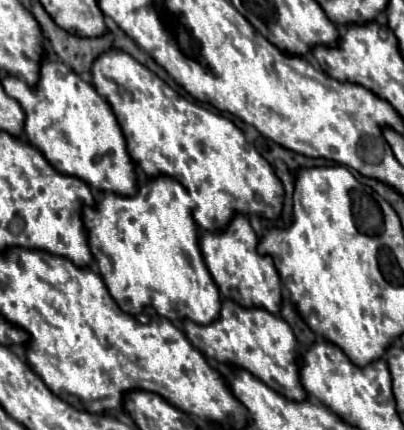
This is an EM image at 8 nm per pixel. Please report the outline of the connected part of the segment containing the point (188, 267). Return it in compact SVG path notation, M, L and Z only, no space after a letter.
M158 177L140 181L134 197L104 193L96 207L84 209L84 225L100 275L118 305L138 319L146 317L148 307L170 321L190 319L210 325L218 319L222 297L204 263L188 199L178 181Z

